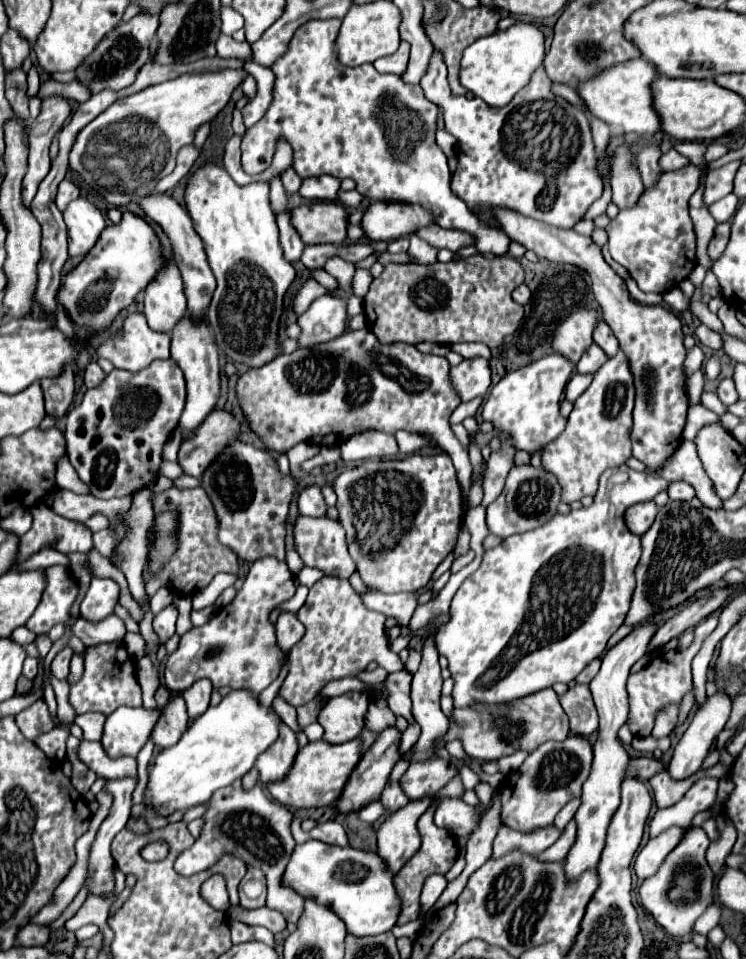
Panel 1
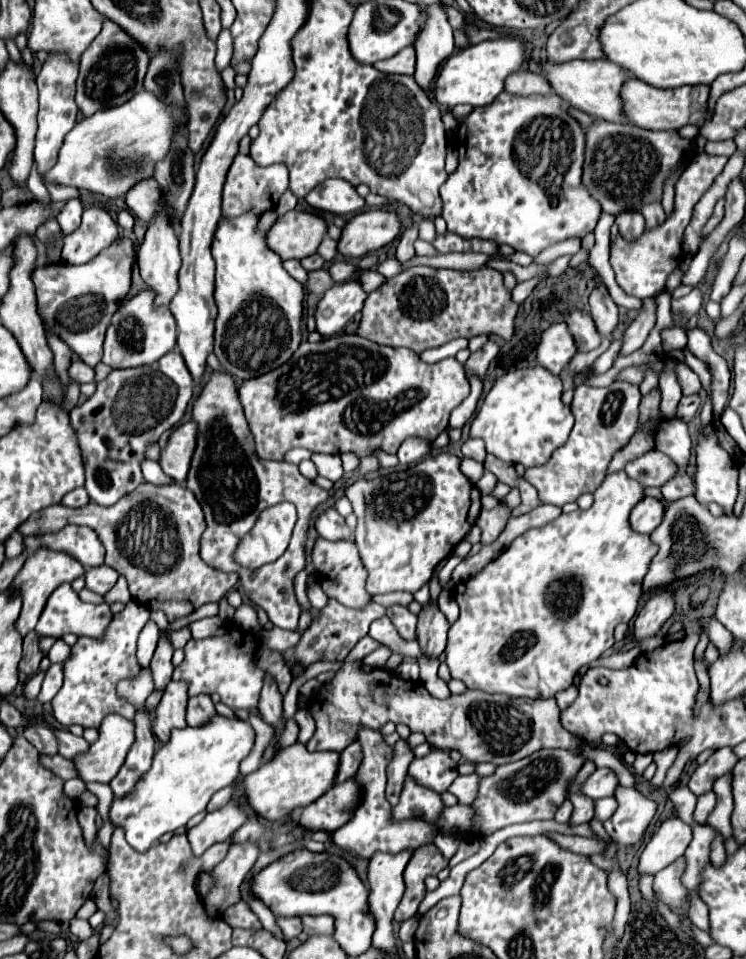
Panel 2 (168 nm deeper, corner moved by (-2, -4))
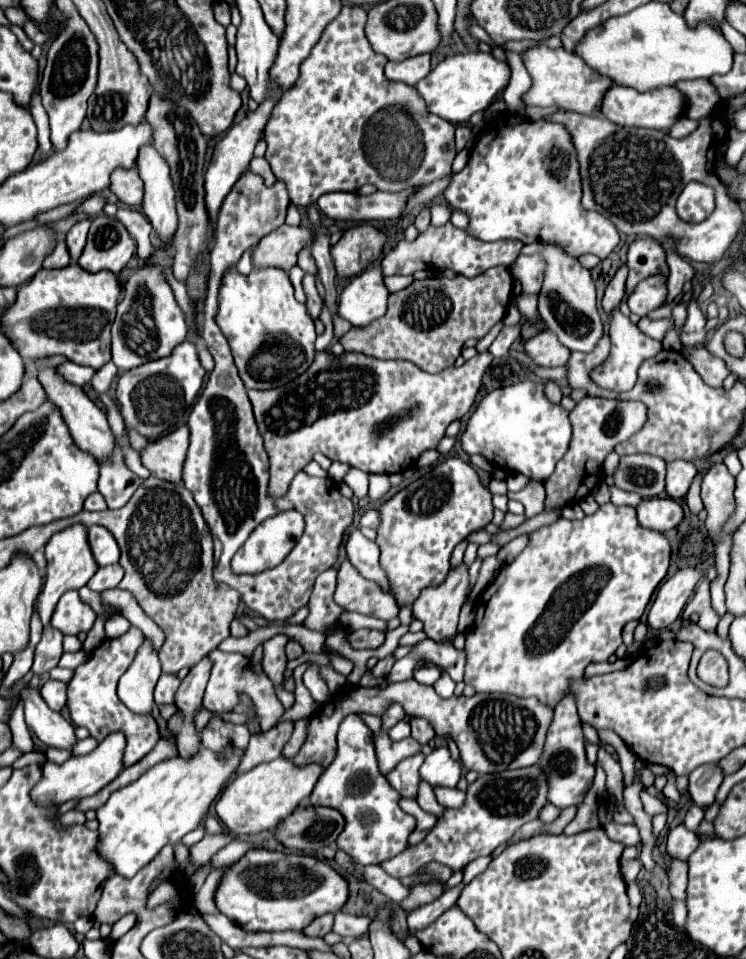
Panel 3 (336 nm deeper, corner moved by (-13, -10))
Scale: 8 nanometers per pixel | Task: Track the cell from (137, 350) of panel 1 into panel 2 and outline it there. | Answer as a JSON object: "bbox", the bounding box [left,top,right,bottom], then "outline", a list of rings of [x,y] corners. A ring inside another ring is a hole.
{"bbox":[102,290,176,368],"outline":[[[144,290],[128,300],[120,302],[118,312],[106,332],[102,362],[112,368],[138,368],[160,360],[164,354],[176,348],[176,322],[168,308],[154,308],[154,292]]]}

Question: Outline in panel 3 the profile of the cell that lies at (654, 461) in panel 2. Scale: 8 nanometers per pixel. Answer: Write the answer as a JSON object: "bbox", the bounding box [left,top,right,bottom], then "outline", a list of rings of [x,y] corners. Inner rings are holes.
{"bbox":[613,454,665,498],"outline":[[[649,454],[621,456],[613,482],[617,488],[635,492],[641,498],[661,496],[665,492],[665,460]]]}

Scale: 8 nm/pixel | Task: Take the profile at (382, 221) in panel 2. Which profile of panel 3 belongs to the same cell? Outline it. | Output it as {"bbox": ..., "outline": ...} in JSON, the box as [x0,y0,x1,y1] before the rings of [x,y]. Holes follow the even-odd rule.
{"bbox":[331,224,385,278],"outline":[[[369,224],[349,228],[341,236],[341,240],[335,246],[331,246],[331,258],[337,276],[351,278],[369,268],[371,264],[375,264],[383,244],[385,236]]]}

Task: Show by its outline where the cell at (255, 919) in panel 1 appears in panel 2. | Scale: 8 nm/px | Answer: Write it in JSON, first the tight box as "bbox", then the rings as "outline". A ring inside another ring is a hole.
{"bbox":[276,918,302,940],"outline":[[[276,918],[276,924],[282,930],[282,934],[284,934],[286,940],[296,938],[302,932],[302,924],[300,924],[298,918]]]}

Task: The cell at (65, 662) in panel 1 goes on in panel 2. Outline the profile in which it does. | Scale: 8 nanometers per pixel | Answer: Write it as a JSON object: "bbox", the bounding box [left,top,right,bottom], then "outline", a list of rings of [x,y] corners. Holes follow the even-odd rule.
{"bbox":[38,664,64,704],"outline":[[[52,664],[46,672],[46,678],[42,682],[42,690],[38,694],[38,700],[42,704],[48,704],[52,702],[52,698],[58,694],[58,690],[62,688],[62,682],[64,682],[64,670],[62,670],[62,664]]]}

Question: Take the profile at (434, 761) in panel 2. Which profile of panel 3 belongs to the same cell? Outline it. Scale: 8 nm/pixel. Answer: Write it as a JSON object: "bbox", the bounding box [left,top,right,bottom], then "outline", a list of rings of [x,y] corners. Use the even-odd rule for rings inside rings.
{"bbox":[421,746,461,788],"outline":[[[439,746],[425,756],[425,762],[421,764],[421,778],[431,786],[455,788],[461,778],[461,764],[451,758],[447,746]]]}

